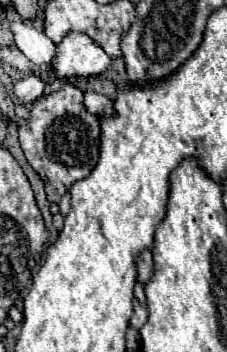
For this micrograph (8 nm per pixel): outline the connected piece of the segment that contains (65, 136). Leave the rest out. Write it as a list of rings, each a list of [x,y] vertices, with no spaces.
[[[66,84],[52,94],[40,96],[30,110],[30,118],[20,122],[20,146],[28,164],[42,178],[50,202],[60,202],[74,182],[94,170],[100,156],[100,116],[90,114],[82,100],[84,92],[74,84]]]

